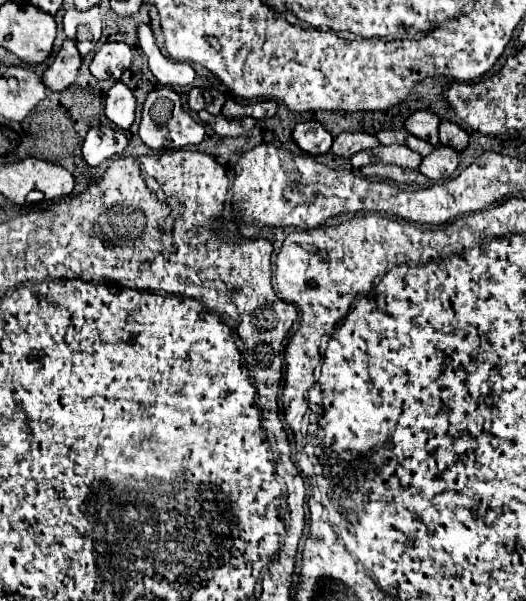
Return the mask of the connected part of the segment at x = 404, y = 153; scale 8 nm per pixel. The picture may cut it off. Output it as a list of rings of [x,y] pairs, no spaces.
[[[393,144],[393,146],[377,146],[373,150],[361,150],[357,154],[351,156],[351,164],[355,168],[361,168],[365,164],[377,164],[377,162],[385,162],[385,164],[397,164],[401,168],[419,168],[421,164],[421,156],[417,152],[413,152],[407,146],[401,144]]]

